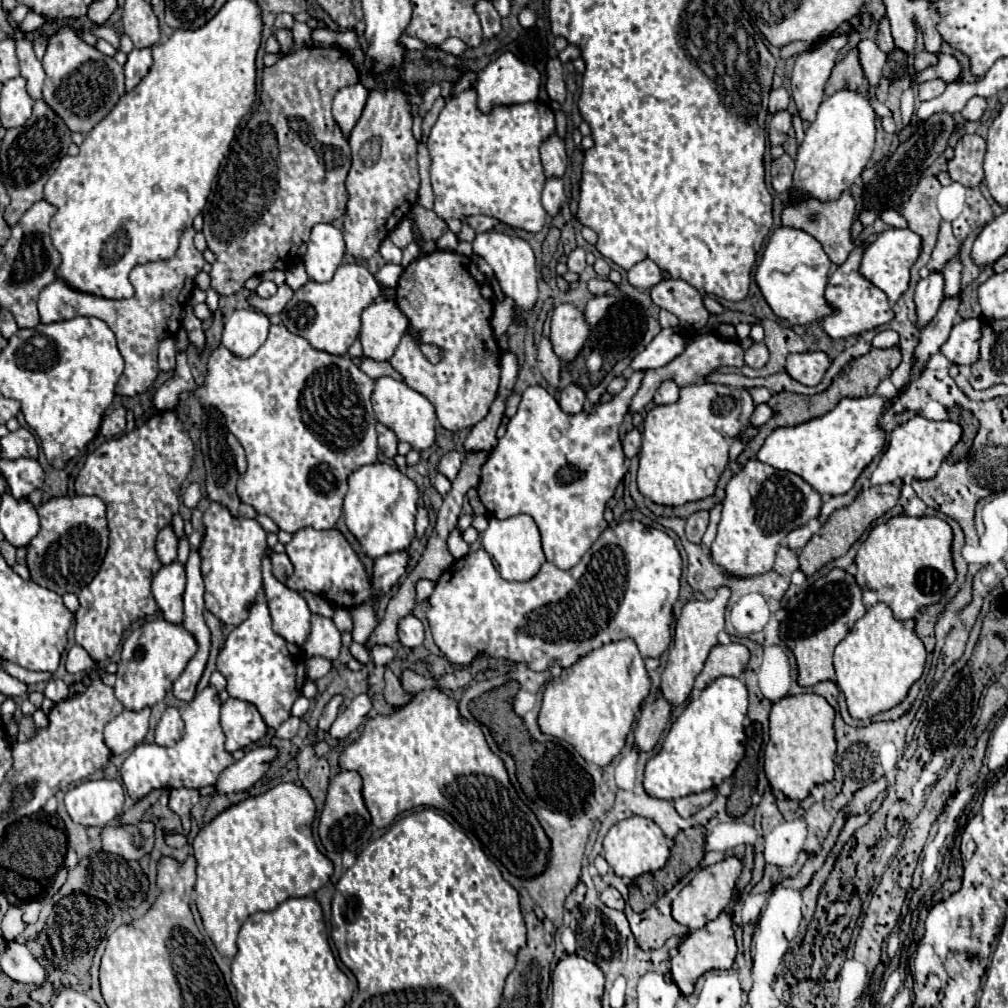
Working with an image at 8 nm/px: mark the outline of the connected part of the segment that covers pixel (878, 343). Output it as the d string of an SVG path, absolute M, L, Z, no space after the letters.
M885 329L885 331L879 331L873 339L873 347L879 347L879 349L887 349L887 347L893 347L899 343L899 335L897 331L893 329Z

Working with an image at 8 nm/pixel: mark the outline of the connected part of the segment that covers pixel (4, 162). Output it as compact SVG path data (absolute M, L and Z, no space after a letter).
M43 99L35 101L33 115L21 129L19 127L7 129L1 149L1 175L5 175L5 187L11 197L11 205L5 211L5 221L9 225L17 223L33 203L45 199L43 187L49 175L53 175L53 171L57 169L59 161L67 155L69 145L71 145L69 127Z

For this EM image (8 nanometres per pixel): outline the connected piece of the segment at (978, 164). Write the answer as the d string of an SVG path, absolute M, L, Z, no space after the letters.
M961 135L953 159L947 161L949 177L965 187L977 187L983 181L985 139L981 135Z

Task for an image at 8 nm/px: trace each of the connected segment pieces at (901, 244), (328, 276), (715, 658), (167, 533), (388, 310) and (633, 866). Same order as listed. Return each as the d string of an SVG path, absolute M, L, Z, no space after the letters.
M887 229L881 235L877 235L877 239L873 243L869 243L865 247L859 273L867 281L871 281L875 287L879 287L891 303L895 303L909 285L909 269L915 263L915 259L919 257L919 249L921 249L921 239L917 233L913 233L909 229Z
M327 223L315 225L311 231L311 239L307 243L307 253L303 257L307 275L317 283L331 281L335 269L343 263L343 255L343 233Z
M729 643L729 645L715 645L705 661L703 671L695 679L695 689L705 689L709 683L713 683L717 677L729 675L739 677L749 663L749 649L741 643Z
M165 525L159 535L157 535L157 555L161 559L161 563L173 563L173 559L177 559L177 537L171 525Z
M395 301L369 305L361 315L363 355L377 361L389 361L405 333L405 315Z
M629 817L619 821L617 825L613 825L605 839L603 839L603 851L605 851L605 861L609 863L609 867L615 871L615 875L623 879L635 879L643 873L653 873L657 869L661 869L669 857L669 847L665 841L663 831L657 827L657 823L653 823L651 819L645 817Z

